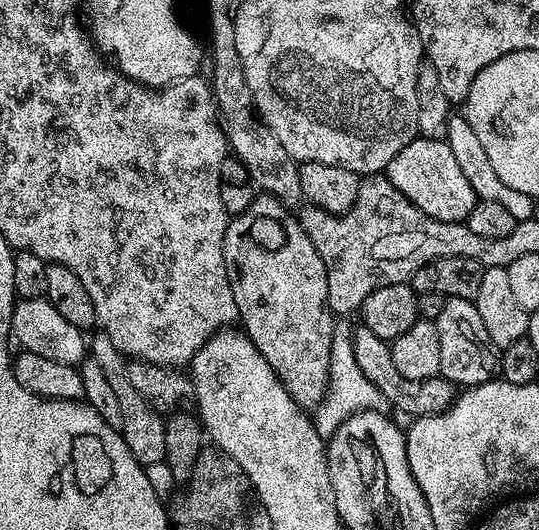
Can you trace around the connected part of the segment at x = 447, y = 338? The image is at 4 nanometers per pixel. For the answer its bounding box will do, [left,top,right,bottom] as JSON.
[436,298,500,388]

